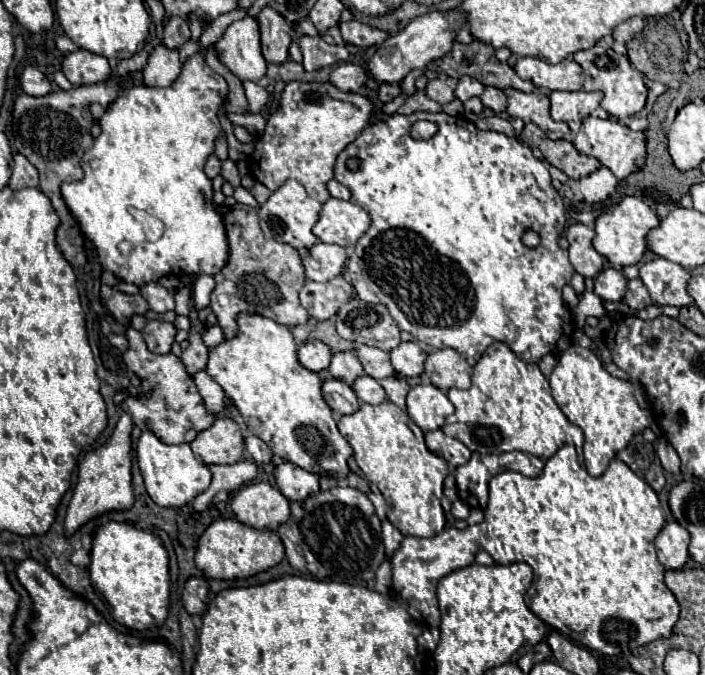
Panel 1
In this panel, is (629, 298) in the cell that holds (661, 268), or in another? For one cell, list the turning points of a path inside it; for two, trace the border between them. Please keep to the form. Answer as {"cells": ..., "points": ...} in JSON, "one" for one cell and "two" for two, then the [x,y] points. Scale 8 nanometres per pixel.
{"cells":"two","points":[[639,278],[642,280],[642,283],[644,283],[644,285],[646,286],[646,289],[650,294],[652,304]]}

